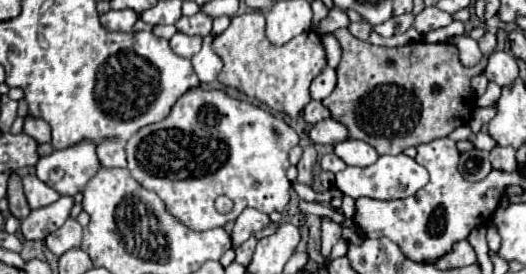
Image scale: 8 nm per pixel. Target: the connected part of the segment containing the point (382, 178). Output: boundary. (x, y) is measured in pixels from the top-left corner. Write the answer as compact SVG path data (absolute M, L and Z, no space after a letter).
M396 154L396 156L380 156L372 166L358 168L358 166L348 166L346 170L336 174L336 188L350 198L376 198L376 200L394 200L394 198L406 198L418 192L422 186L428 182L428 172L424 166L420 166L414 158L408 158L406 154Z

